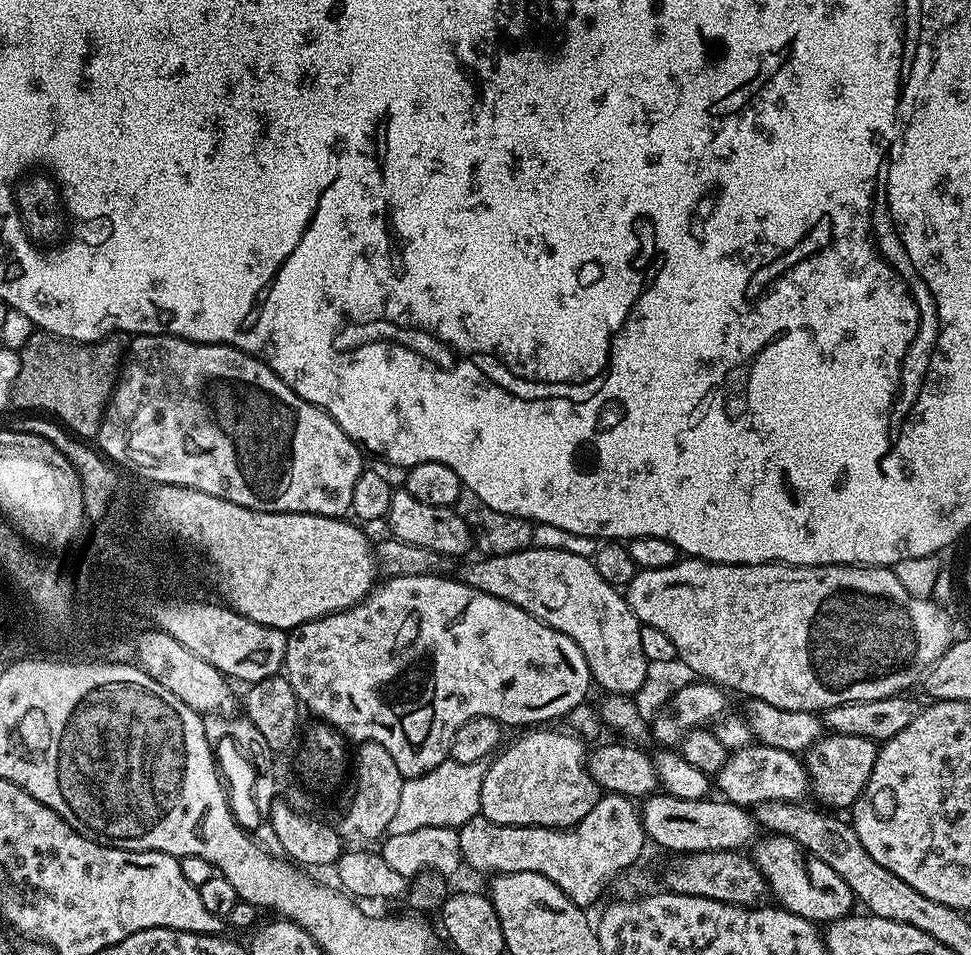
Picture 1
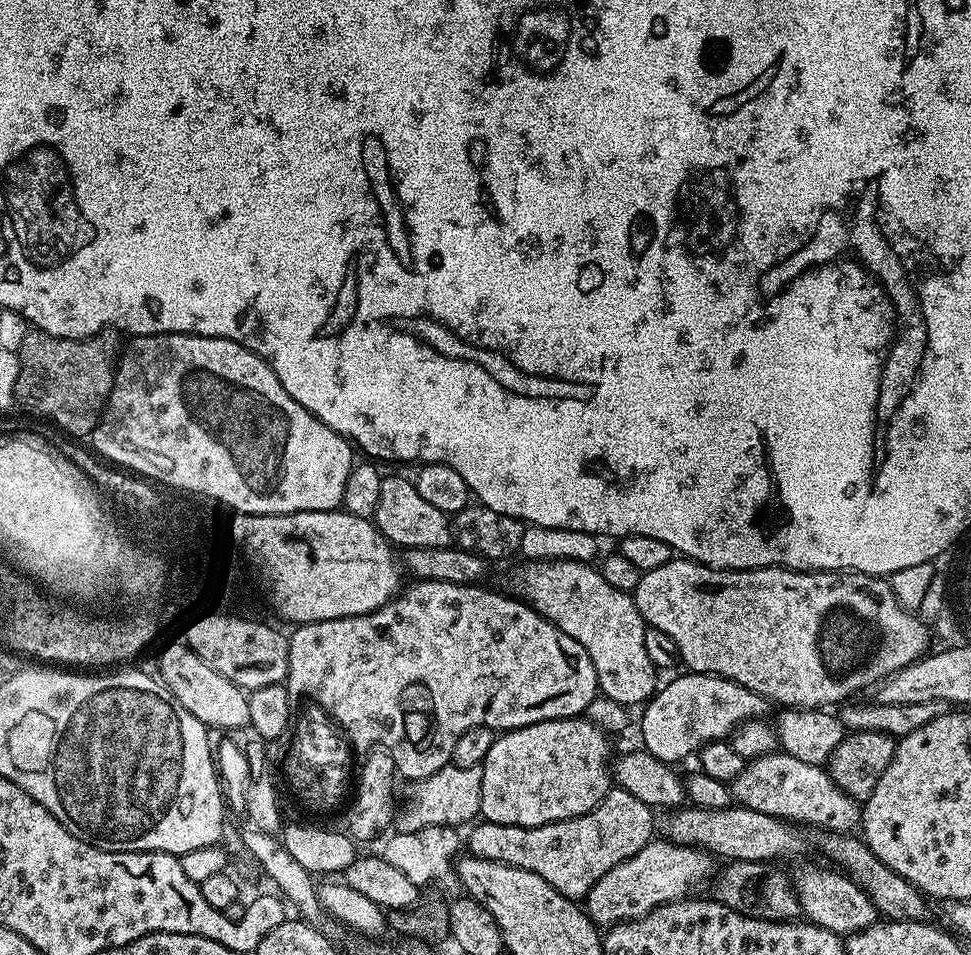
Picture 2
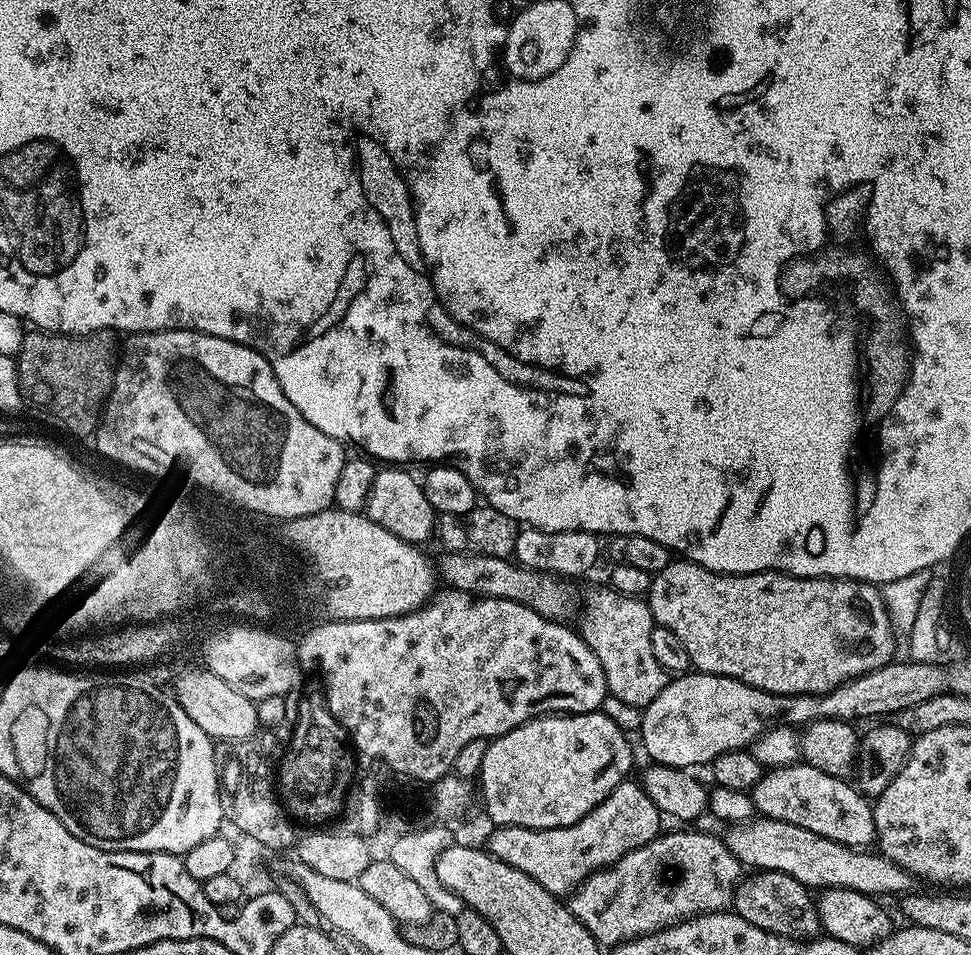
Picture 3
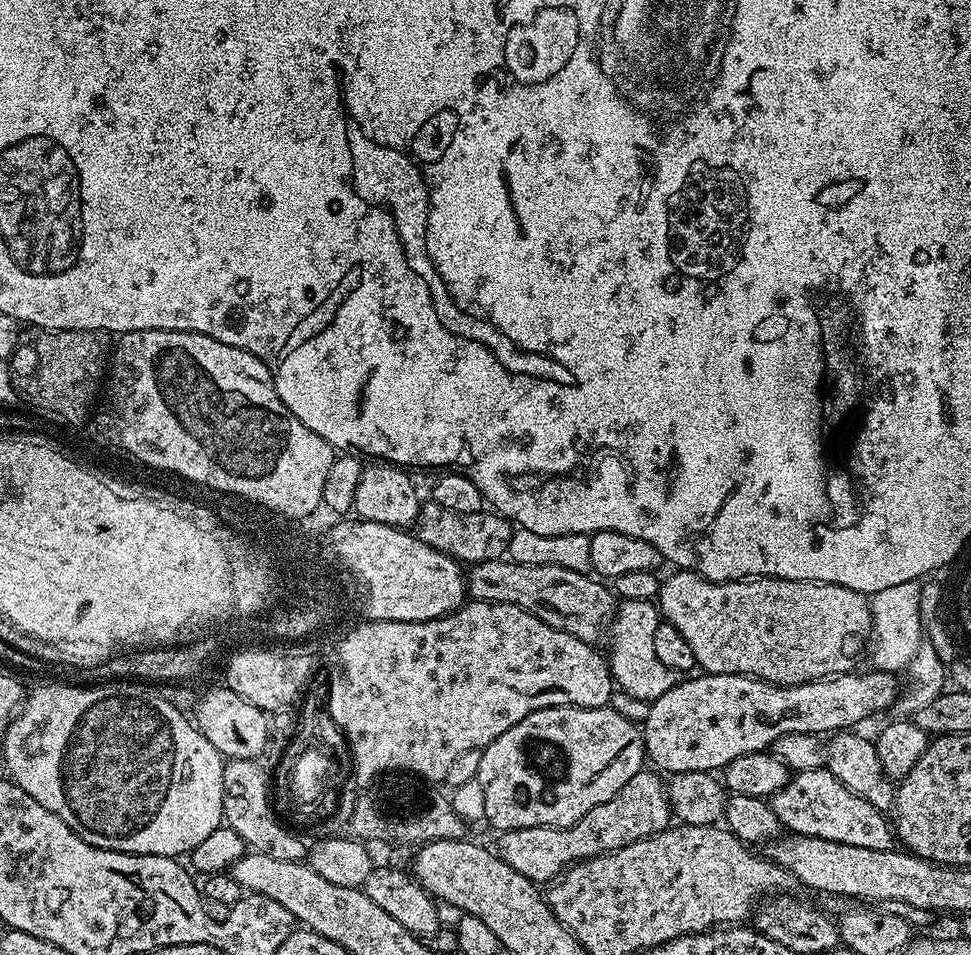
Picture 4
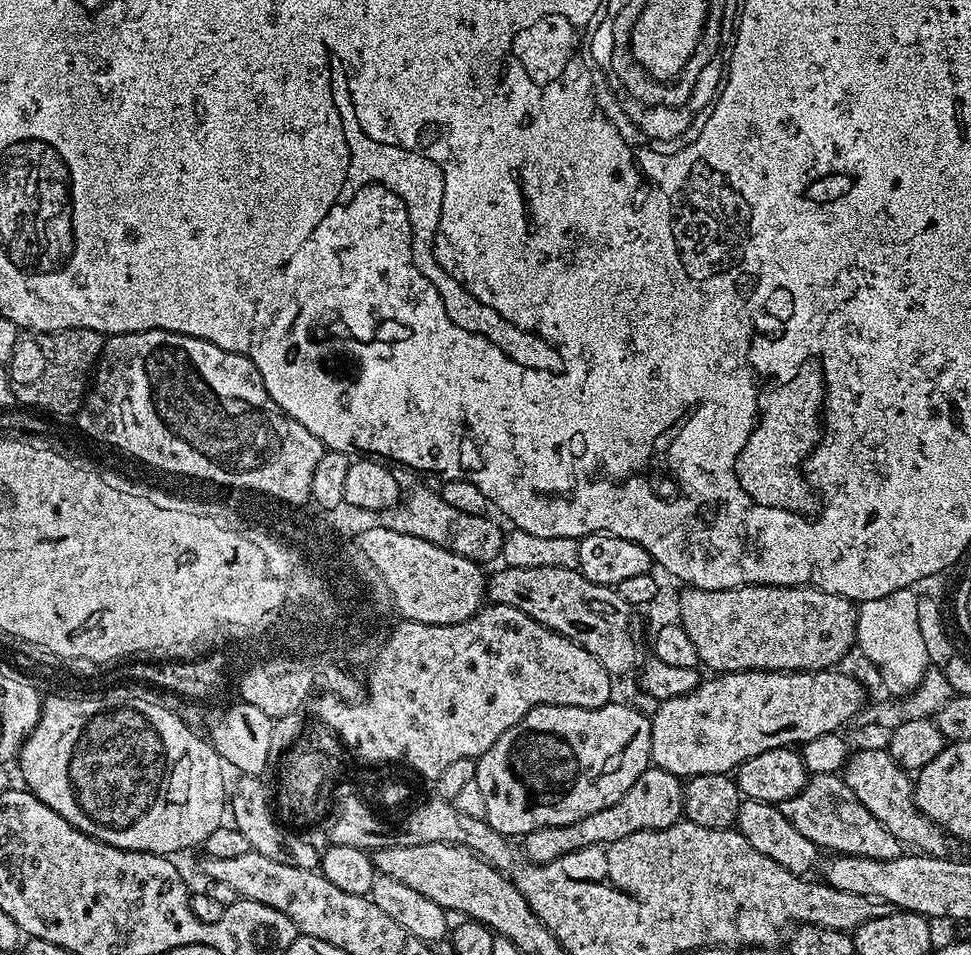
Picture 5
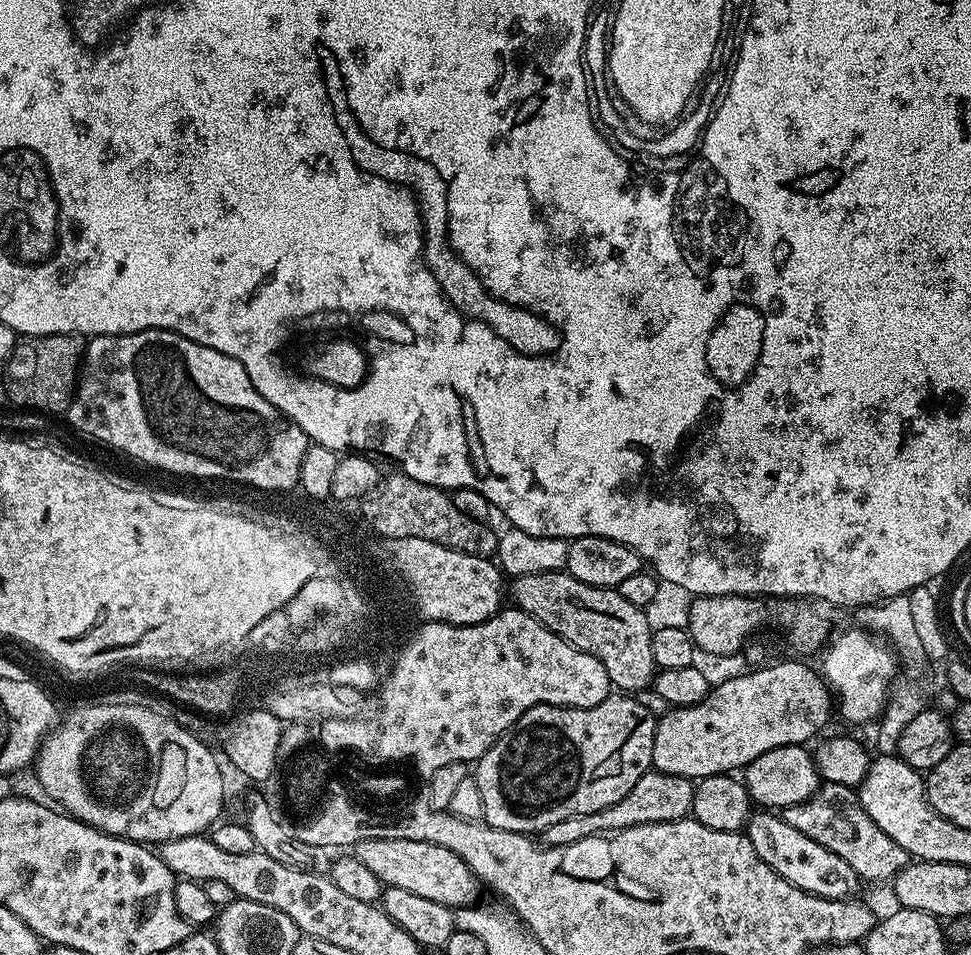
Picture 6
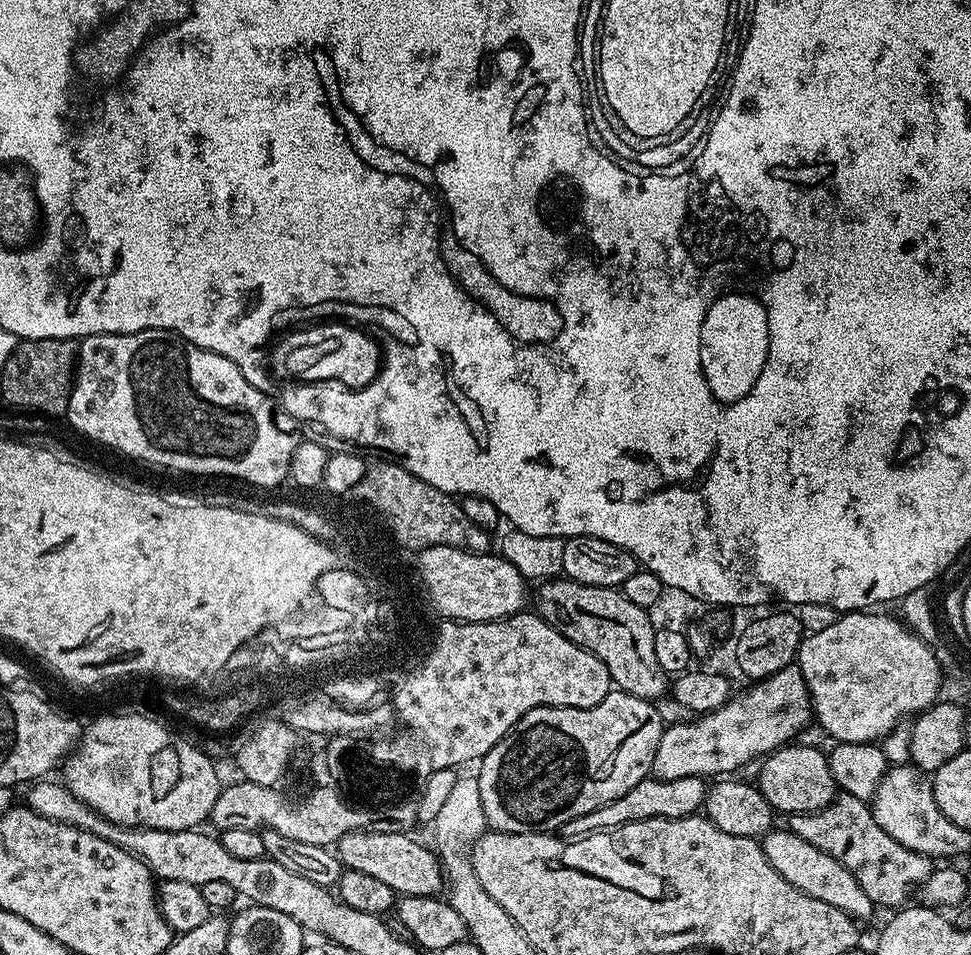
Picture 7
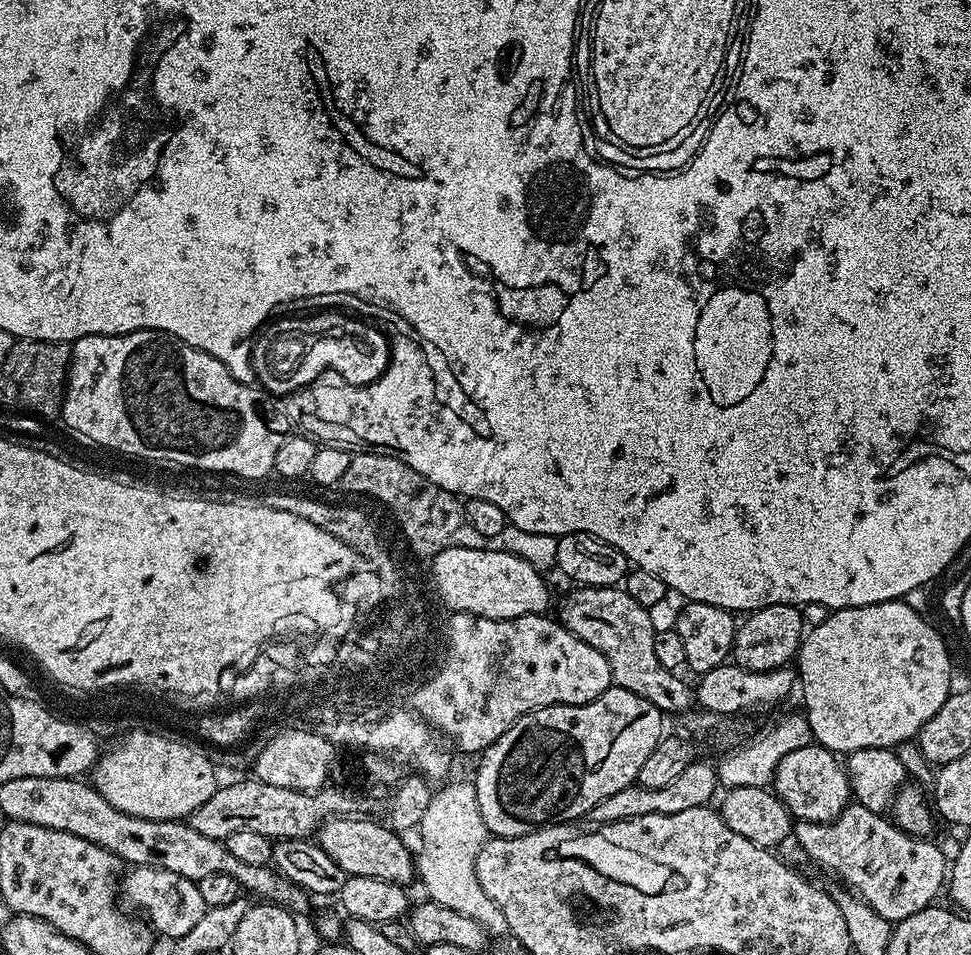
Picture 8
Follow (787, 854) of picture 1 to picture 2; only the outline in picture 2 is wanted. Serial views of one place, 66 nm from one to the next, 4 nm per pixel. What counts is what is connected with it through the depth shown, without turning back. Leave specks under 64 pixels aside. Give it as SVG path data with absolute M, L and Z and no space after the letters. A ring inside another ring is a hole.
M800 864L796 869L791 869L792 885L796 888L803 915L819 928L830 930L841 938L847 938L853 932L861 932L877 923L878 913L868 895L843 871L827 867L815 868L812 864Z

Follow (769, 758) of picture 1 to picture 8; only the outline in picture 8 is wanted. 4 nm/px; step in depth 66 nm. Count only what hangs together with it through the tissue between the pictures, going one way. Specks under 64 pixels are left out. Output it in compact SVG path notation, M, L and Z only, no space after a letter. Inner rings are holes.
M850 802L842 814L828 824L796 820L794 840L818 867L833 872L844 883L841 885L845 889L868 903L875 912L882 914L882 918L893 922L910 918L910 914L918 914L918 910L929 907L946 884L946 860L944 864L944 852L938 845L931 844L931 839L908 835L887 815L866 810L866 806L858 802Z

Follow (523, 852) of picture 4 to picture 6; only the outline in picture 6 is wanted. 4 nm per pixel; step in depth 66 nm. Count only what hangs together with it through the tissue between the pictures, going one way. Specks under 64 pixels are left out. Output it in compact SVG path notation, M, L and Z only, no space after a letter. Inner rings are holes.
M650 770L634 782L634 790L626 794L614 806L598 810L594 814L582 814L574 818L565 818L563 822L554 822L554 826L544 829L542 840L549 848L567 846L587 836L621 832L623 828L633 828L643 824L669 824L672 820L683 820L691 813L696 789L693 781L686 776L675 776L665 772Z

